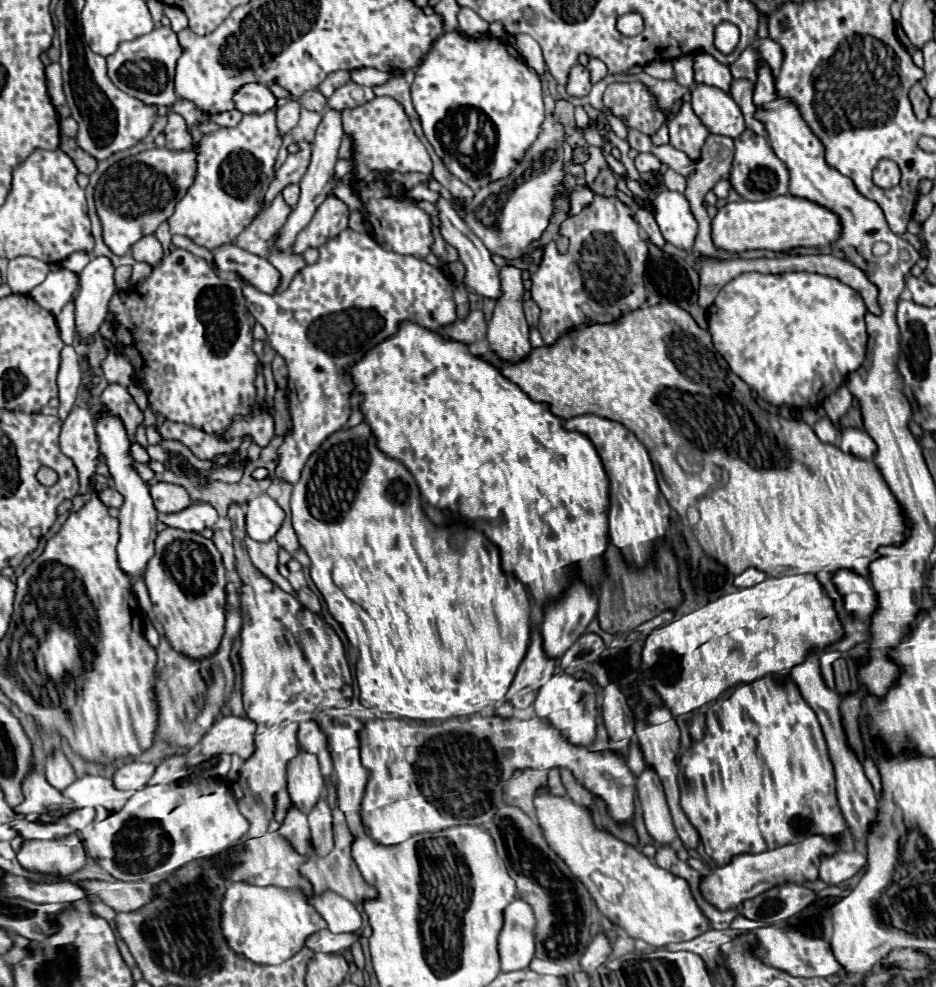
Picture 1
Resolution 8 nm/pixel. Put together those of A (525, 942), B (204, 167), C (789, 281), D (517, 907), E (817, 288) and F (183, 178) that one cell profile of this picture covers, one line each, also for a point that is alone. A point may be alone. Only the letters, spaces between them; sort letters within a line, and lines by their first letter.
A D
B
C E
F

